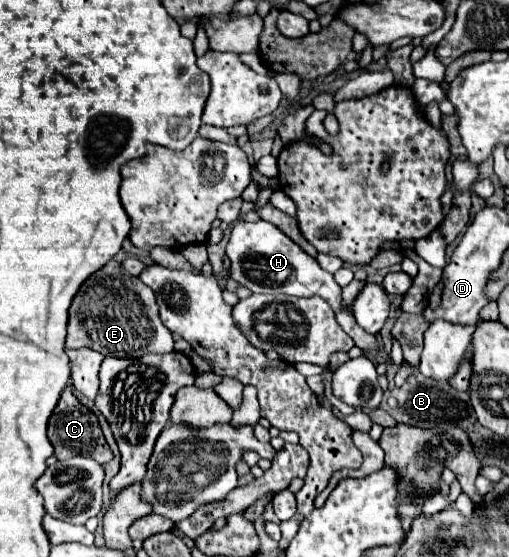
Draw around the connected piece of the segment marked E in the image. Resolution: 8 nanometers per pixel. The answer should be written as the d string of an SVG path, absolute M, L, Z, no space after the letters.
M111 259L107 265L95 271L91 279L85 279L81 289L73 297L73 303L69 307L65 347L87 347L101 355L135 357L143 353L171 353L173 337L171 331L161 323L153 291L137 277L127 275L119 261Z

